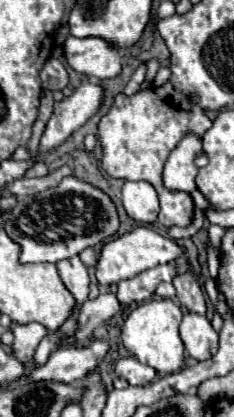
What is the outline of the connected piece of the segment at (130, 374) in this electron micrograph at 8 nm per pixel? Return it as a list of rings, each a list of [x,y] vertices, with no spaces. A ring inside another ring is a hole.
[[[126,357],[116,363],[116,375],[126,379],[130,385],[148,385],[154,381],[156,371],[140,363],[136,357]]]

